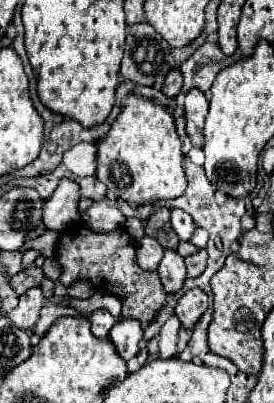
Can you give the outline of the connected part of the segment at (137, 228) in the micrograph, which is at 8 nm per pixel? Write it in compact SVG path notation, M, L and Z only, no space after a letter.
M128 218L126 220L126 232L134 238L134 240L142 240L146 234L144 234L144 224L142 220L138 218Z

